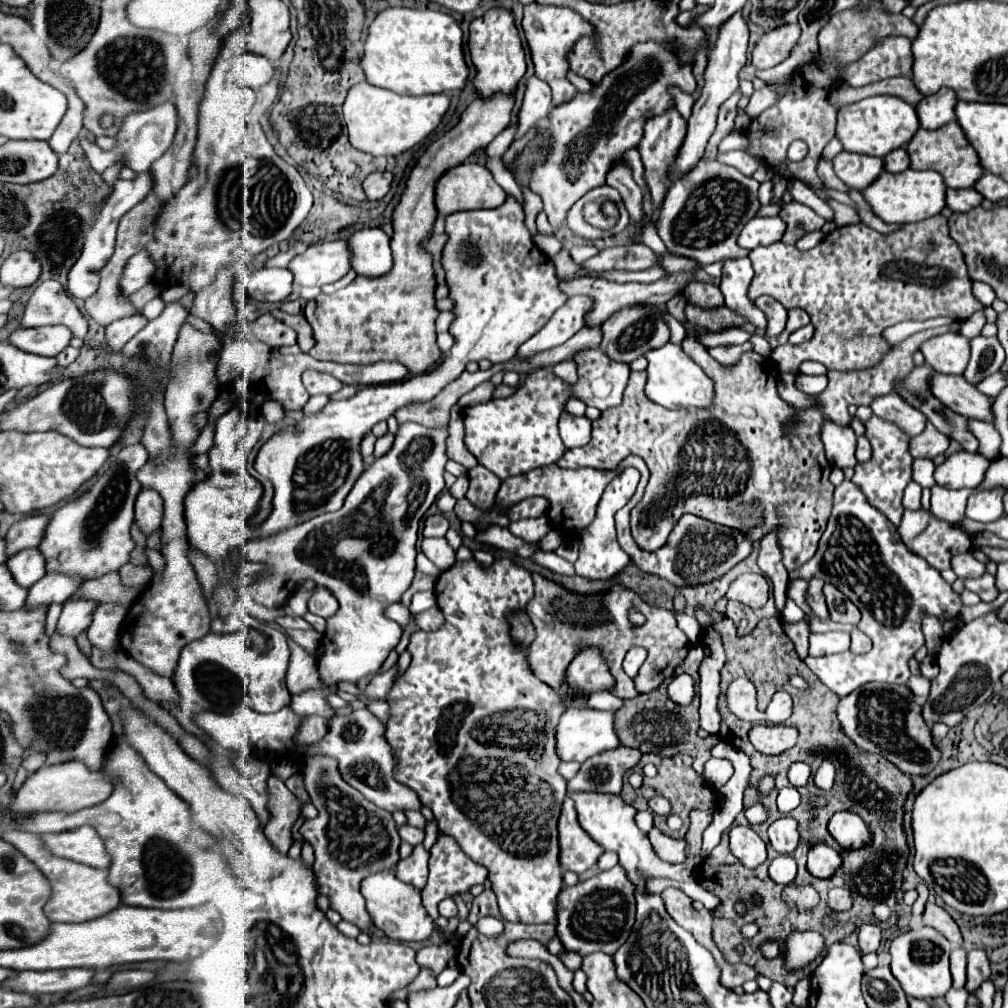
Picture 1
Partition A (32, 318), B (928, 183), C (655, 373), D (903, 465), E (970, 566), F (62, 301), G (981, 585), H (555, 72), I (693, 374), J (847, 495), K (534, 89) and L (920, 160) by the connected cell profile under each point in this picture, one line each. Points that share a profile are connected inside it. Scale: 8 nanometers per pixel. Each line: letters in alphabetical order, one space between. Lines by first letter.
A F
B
C I
D
E
G
H
J
K
L

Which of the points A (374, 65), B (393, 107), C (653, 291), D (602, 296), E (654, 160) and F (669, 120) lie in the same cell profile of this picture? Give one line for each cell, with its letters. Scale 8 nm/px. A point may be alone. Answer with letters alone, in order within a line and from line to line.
A
B
C D
E F

